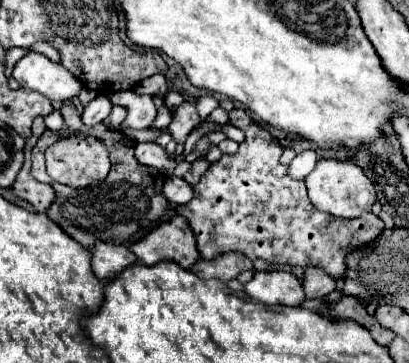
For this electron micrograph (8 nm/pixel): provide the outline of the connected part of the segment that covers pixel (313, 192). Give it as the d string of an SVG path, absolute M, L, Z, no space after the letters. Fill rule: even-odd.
M319 159L315 169L305 179L309 199L319 211L327 211L335 217L359 217L375 203L375 189L365 171L351 161Z

